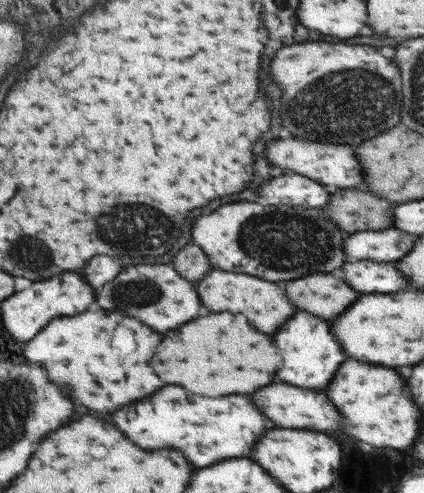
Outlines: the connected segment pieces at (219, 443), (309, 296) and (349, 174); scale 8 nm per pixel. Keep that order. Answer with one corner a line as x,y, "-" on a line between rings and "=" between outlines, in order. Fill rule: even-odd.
164,386
154,396
120,408
110,418
122,432
142,448
178,448
201,469
230,458
250,456
260,436
272,428
272,422
254,406
246,394
206,398
188,394
182,386
=
318,273
283,282
290,298
308,312
332,320
350,308
360,292
348,285
338,274
=
288,138
288,140
278,140
268,144
266,148
266,158
280,166
288,168
288,172
304,175
310,179
322,183
328,191
335,189
359,188
364,182
364,171
362,165
356,157
352,145
324,144
324,142
312,142
312,140
300,140
300,138

